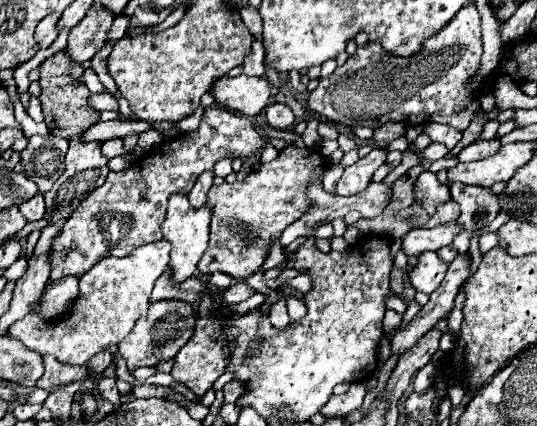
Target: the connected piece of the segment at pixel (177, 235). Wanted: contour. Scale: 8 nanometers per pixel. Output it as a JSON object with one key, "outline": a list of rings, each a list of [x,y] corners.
{"outline":[[[172,194],[168,202],[168,214],[162,224],[164,238],[172,244],[170,252],[170,268],[172,268],[172,280],[174,282],[184,282],[190,278],[196,270],[198,260],[208,248],[208,232],[210,232],[210,216],[212,216],[212,206],[204,204],[200,208],[192,208],[188,202],[186,194]]]}

